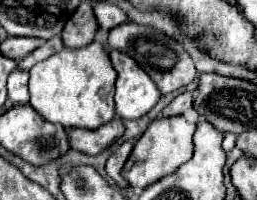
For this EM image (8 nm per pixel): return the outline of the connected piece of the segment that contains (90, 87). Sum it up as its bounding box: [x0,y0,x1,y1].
[30,41,116,129]

